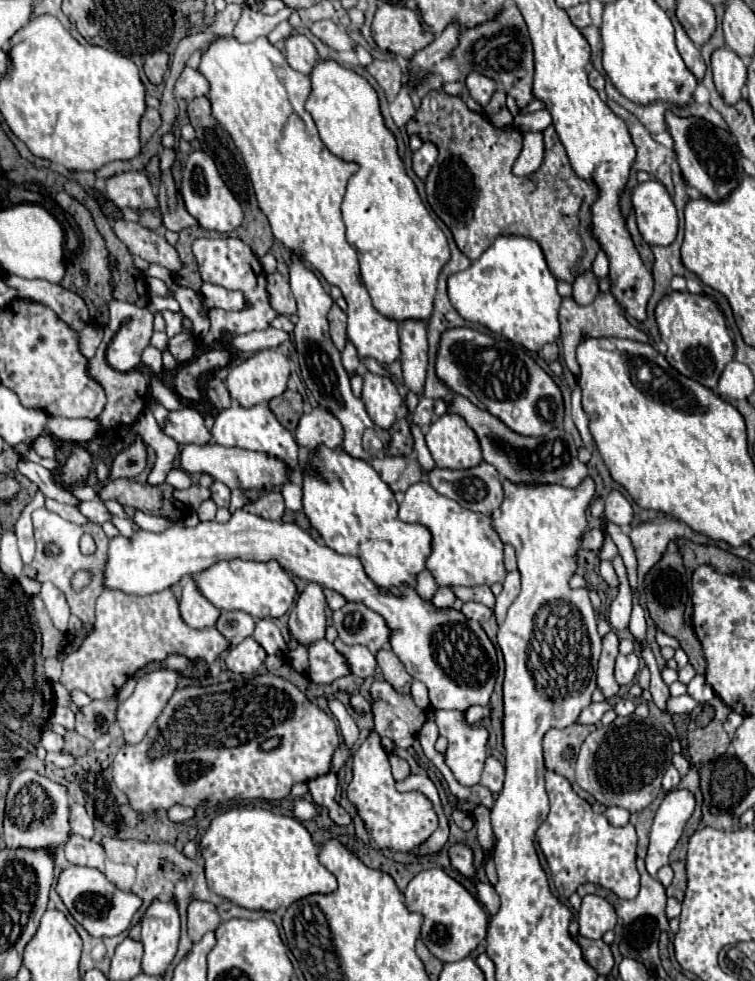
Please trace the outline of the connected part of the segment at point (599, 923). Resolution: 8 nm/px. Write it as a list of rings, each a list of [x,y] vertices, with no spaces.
[[[597,895],[583,897],[583,905],[579,909],[579,933],[587,939],[601,939],[607,931],[611,931],[617,923],[617,915],[613,907]]]

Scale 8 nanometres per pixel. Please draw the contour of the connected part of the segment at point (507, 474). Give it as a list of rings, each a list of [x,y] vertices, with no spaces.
[[[453,393],[453,399],[447,401],[447,409],[449,409],[449,413],[455,413],[465,419],[465,423],[475,431],[475,435],[481,443],[483,459],[487,463],[491,463],[503,479],[507,479],[511,483],[517,483],[517,485],[529,485],[529,483],[553,485],[553,483],[557,483],[557,485],[575,489],[589,475],[587,465],[577,459],[577,445],[567,431],[553,429],[545,437],[519,435],[519,433],[511,431],[495,415],[491,415],[485,409],[475,407],[467,397],[463,397],[459,393]]]

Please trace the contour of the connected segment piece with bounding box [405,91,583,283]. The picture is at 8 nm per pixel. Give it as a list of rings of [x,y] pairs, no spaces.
[[[429,91],[423,97],[415,117],[407,121],[405,129],[409,137],[419,135],[423,141],[431,141],[437,145],[439,159],[431,169],[429,177],[425,179],[427,201],[431,209],[441,217],[441,221],[451,229],[457,247],[471,261],[481,257],[481,253],[493,243],[495,237],[523,235],[535,239],[541,245],[549,271],[555,275],[555,279],[573,283],[577,275],[577,263],[583,255],[583,243],[579,237],[579,209],[583,203],[583,187],[581,187],[583,179],[579,179],[571,169],[565,147],[561,145],[553,127],[545,131],[545,159],[541,167],[527,177],[517,177],[511,171],[515,159],[521,153],[521,143],[519,143],[521,133],[515,127],[505,127],[505,129],[493,127],[481,113],[469,111],[465,101],[459,97],[451,97],[441,91]]]

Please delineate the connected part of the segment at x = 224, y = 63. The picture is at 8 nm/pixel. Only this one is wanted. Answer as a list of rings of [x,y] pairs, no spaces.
[[[215,37],[199,63],[201,75],[209,81],[209,101],[213,117],[225,127],[241,151],[243,163],[249,171],[253,189],[257,189],[259,209],[267,215],[275,239],[287,249],[301,249],[305,261],[309,261],[329,285],[337,285],[347,301],[347,339],[355,345],[359,357],[373,357],[381,365],[389,365],[399,359],[399,323],[381,317],[371,305],[371,297],[359,279],[357,251],[345,239],[345,223],[341,219],[341,201],[349,177],[359,169],[355,161],[345,161],[333,155],[319,139],[313,117],[305,111],[305,101],[311,93],[311,79],[289,67],[285,55],[269,43],[267,37],[259,37],[251,43],[239,43],[235,37]]]

